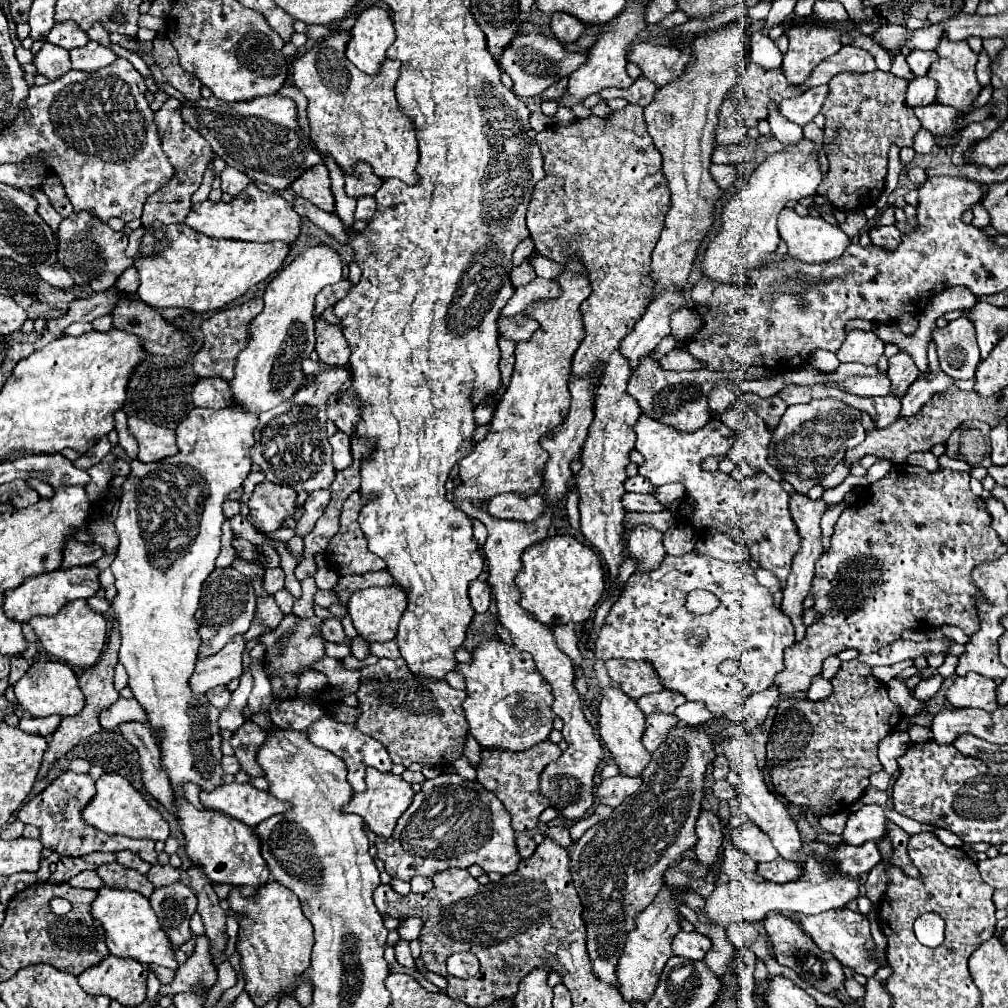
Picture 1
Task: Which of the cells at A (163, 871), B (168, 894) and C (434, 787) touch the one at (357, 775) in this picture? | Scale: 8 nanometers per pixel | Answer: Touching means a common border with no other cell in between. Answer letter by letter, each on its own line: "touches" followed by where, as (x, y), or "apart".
A: apart
B: apart
C: apart

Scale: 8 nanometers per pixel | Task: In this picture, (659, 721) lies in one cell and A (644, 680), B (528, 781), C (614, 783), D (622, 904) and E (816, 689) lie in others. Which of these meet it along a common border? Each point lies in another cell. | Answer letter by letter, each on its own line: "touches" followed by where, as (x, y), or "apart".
A: apart
B: apart
C: apart
D: touches (665, 738)
E: apart

